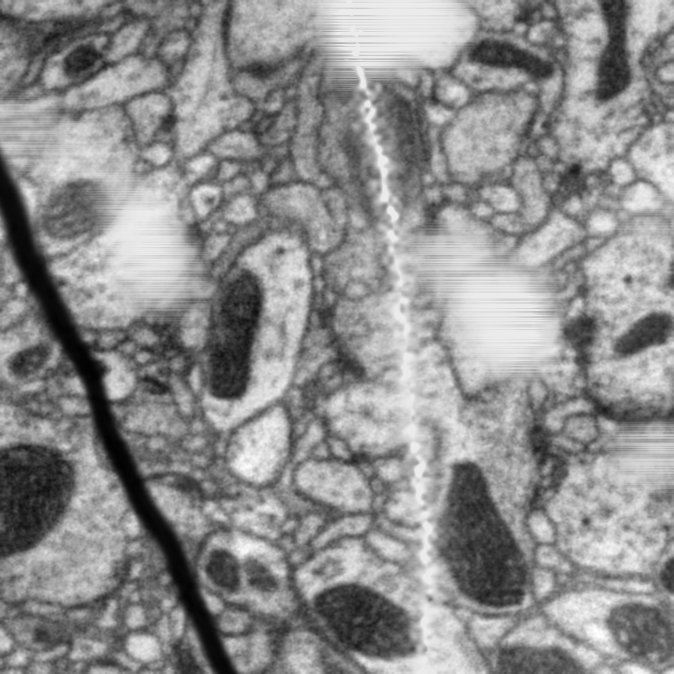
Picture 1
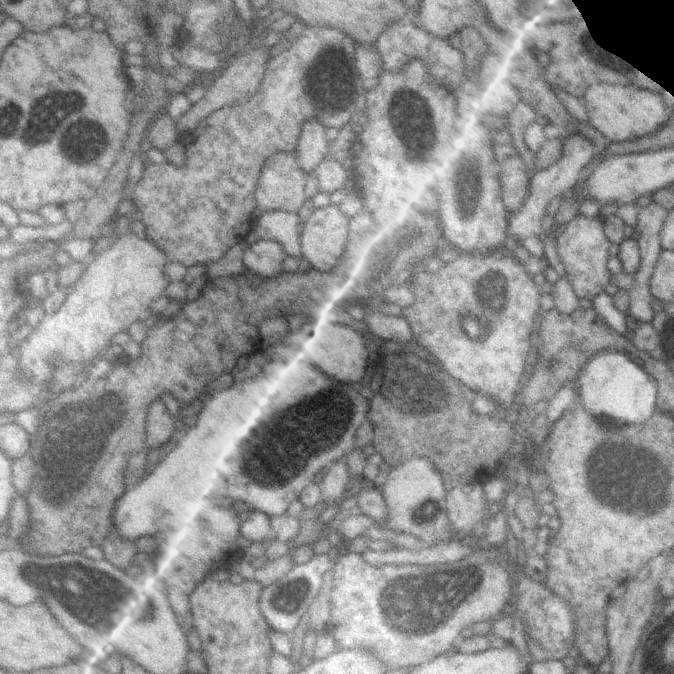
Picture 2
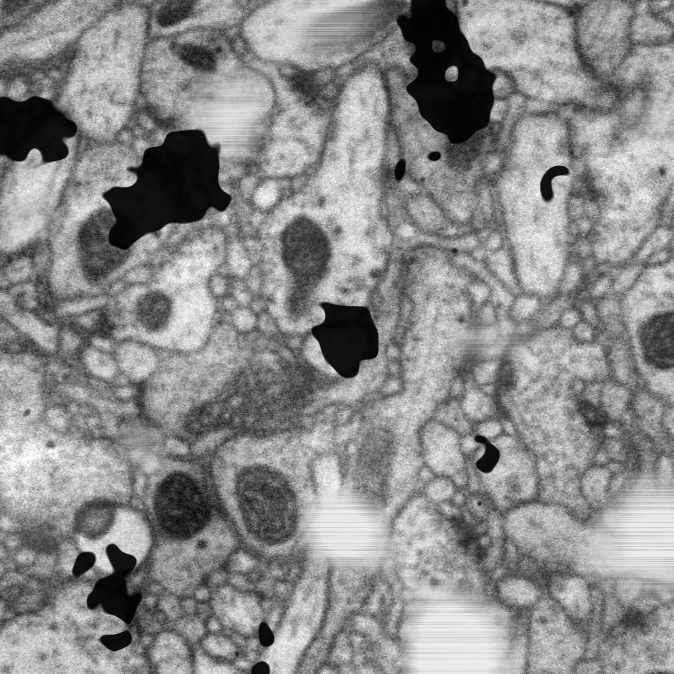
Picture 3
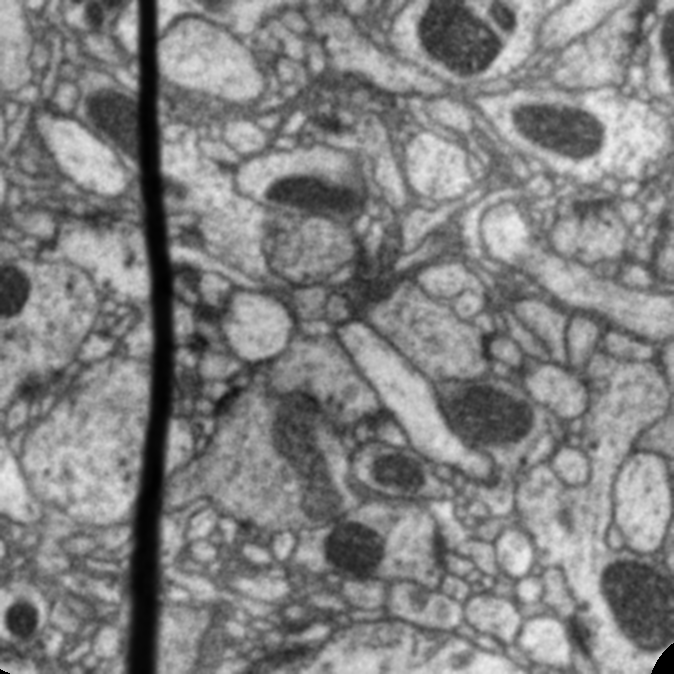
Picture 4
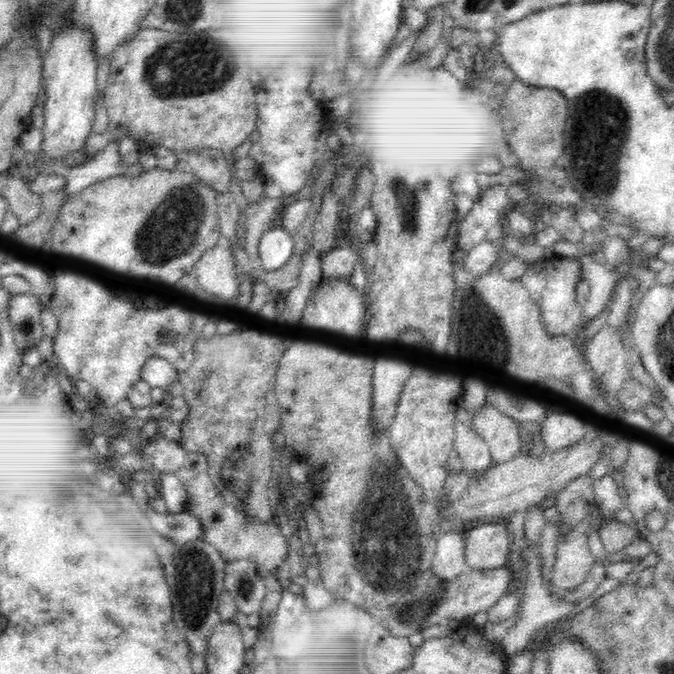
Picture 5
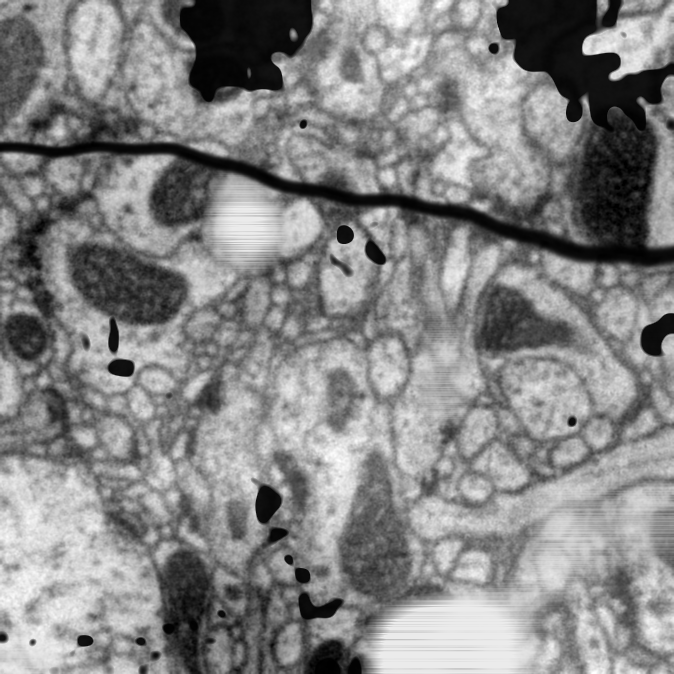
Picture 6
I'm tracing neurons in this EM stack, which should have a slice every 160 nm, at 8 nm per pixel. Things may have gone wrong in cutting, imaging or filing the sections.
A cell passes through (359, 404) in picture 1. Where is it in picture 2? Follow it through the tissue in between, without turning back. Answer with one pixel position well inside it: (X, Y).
(265, 257)

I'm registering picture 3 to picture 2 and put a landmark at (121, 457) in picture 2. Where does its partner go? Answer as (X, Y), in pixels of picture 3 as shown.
(412, 154)

